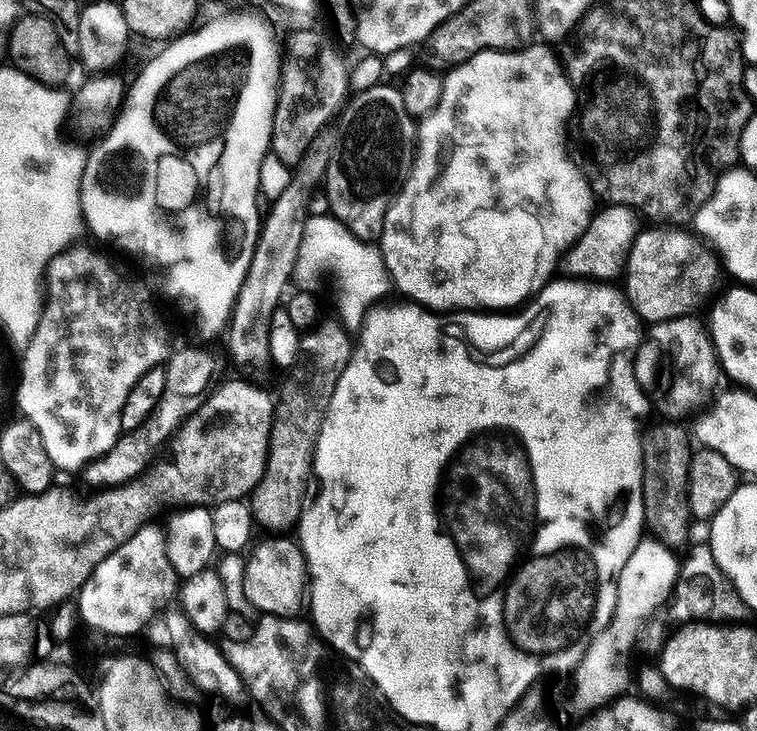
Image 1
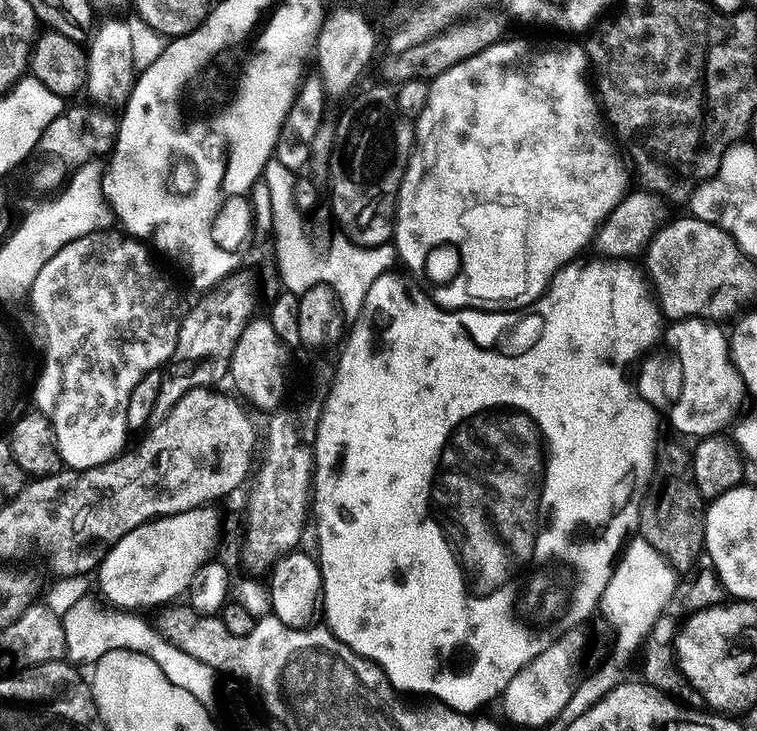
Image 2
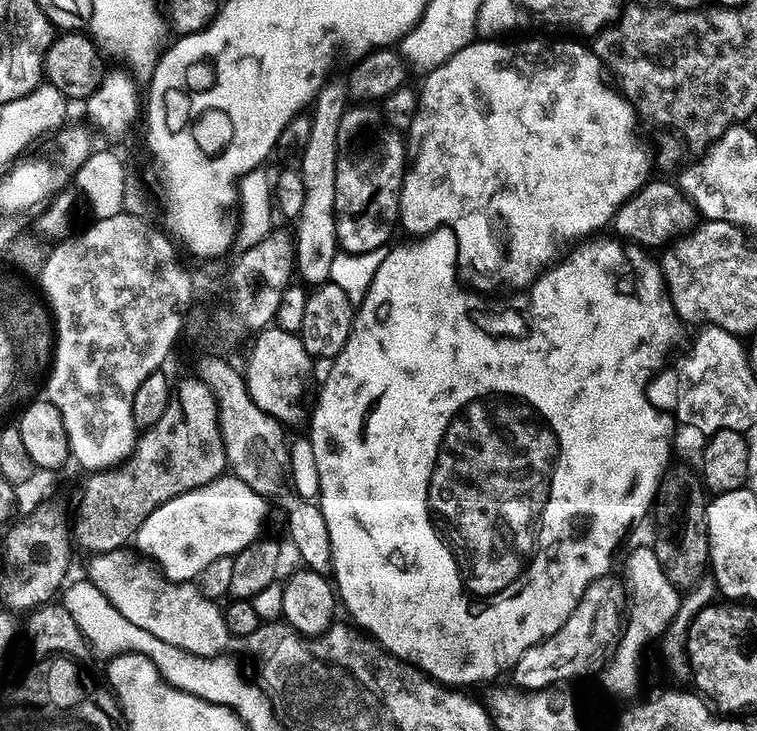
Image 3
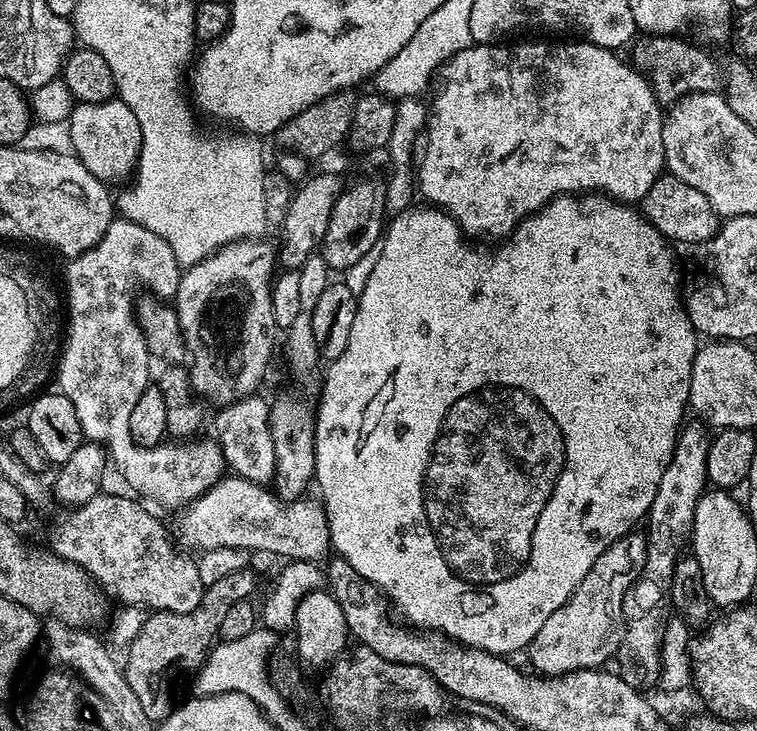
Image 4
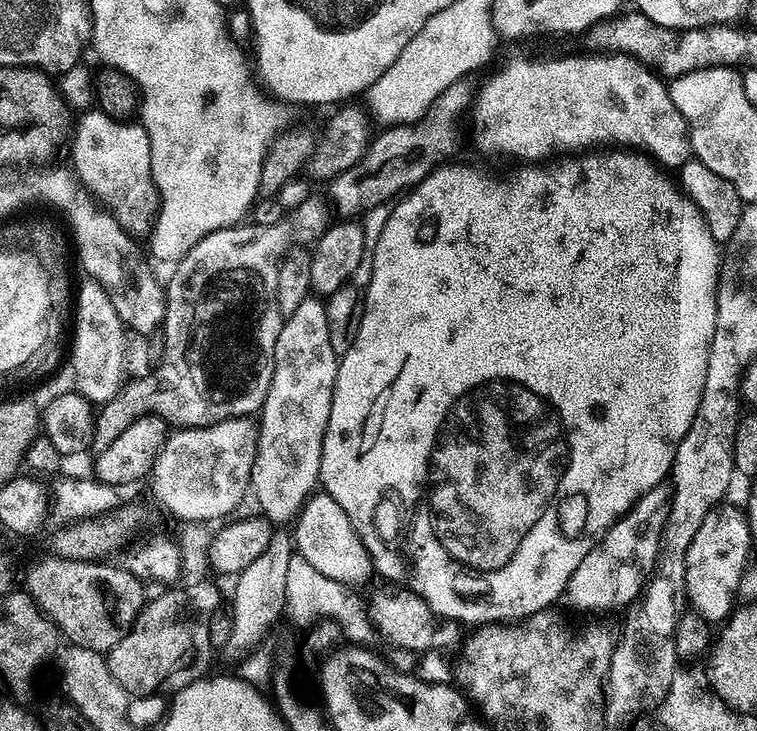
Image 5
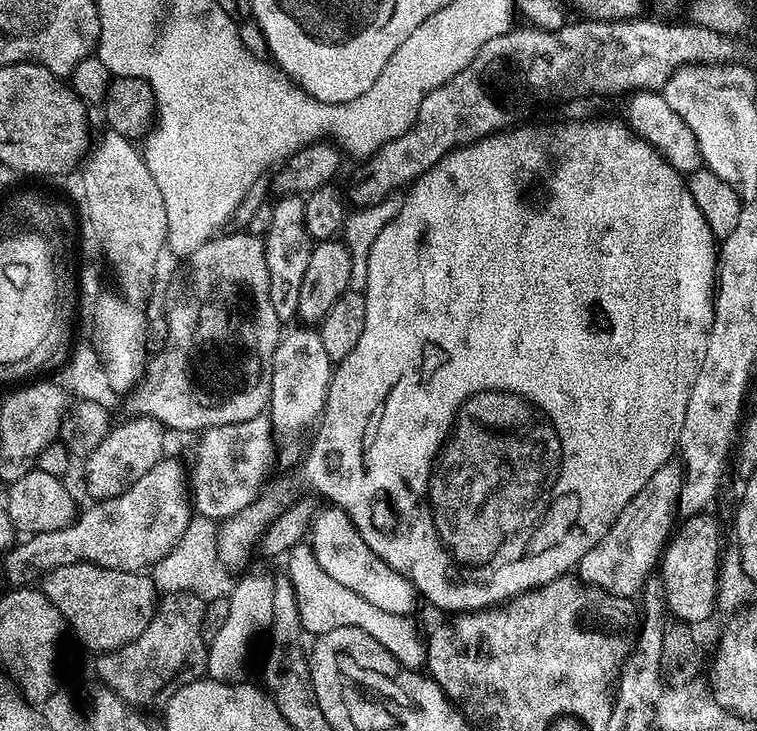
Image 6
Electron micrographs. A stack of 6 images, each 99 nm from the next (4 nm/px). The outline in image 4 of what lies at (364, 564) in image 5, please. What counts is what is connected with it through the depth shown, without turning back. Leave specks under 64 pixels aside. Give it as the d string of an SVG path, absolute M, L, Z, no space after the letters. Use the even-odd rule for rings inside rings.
M228 474L179 513L180 521L176 524L176 532L174 528L174 536L184 550L196 548L200 552L209 552L230 546L243 548L252 554L277 552L288 560L320 562L330 552L330 521L323 503L316 501L315 504L306 499L300 498L293 504L281 503L267 487Z

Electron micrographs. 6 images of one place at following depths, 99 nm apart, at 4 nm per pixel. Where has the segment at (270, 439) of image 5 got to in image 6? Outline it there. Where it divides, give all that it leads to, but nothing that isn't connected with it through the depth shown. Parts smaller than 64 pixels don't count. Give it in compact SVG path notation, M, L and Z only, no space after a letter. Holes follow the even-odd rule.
M300 326L304 328L296 328L288 333L288 331L281 337L279 343L276 344L275 352L272 355L271 361L268 367L268 377L269 377L269 407L268 407L268 417L272 423L273 433L280 439L280 437L286 439L284 441L279 441L277 447L277 463L282 464L284 466L292 466L294 465L300 458L303 457L304 454L304 446L303 443L300 444L298 439L301 438L302 434L309 428L309 430L319 421L320 416L323 415L324 411L324 404L328 397L328 386L331 380L331 373L332 373L332 361L329 358L329 355L326 354L325 346L322 345L322 340L320 333L317 329L314 329L310 326Z

